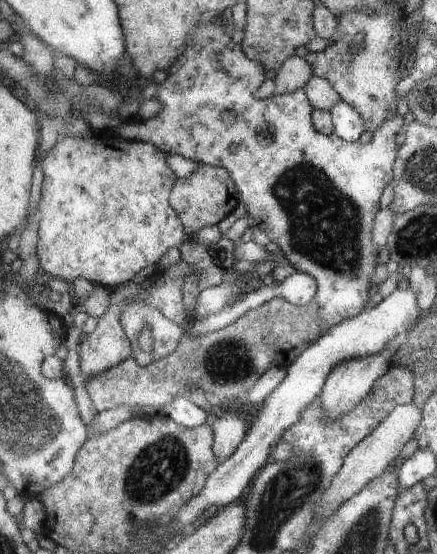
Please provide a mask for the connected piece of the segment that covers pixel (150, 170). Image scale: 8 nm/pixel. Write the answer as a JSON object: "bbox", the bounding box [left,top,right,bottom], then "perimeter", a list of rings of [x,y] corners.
{"bbox":[38,134,189,290],"perimeter":[[[66,134],[59,138],[56,144],[45,154],[42,160],[42,171],[44,172],[41,185],[41,200],[39,201],[39,209],[41,209],[41,223],[39,223],[39,245],[38,245],[38,260],[42,270],[43,277],[63,279],[69,284],[73,281],[86,279],[92,284],[99,284],[103,287],[108,287],[110,290],[118,288],[125,283],[129,283],[137,273],[141,273],[143,269],[153,265],[161,265],[160,259],[171,249],[176,247],[179,249],[185,241],[189,239],[182,224],[181,218],[177,215],[177,211],[173,209],[169,203],[172,195],[173,186],[177,181],[177,174],[171,165],[167,162],[169,153],[161,151],[157,145],[153,143],[138,142],[137,147],[133,147],[133,153],[127,149],[119,149],[115,145],[110,145],[107,139],[99,139],[99,136],[94,136],[93,139],[87,137],[72,137]]]}

